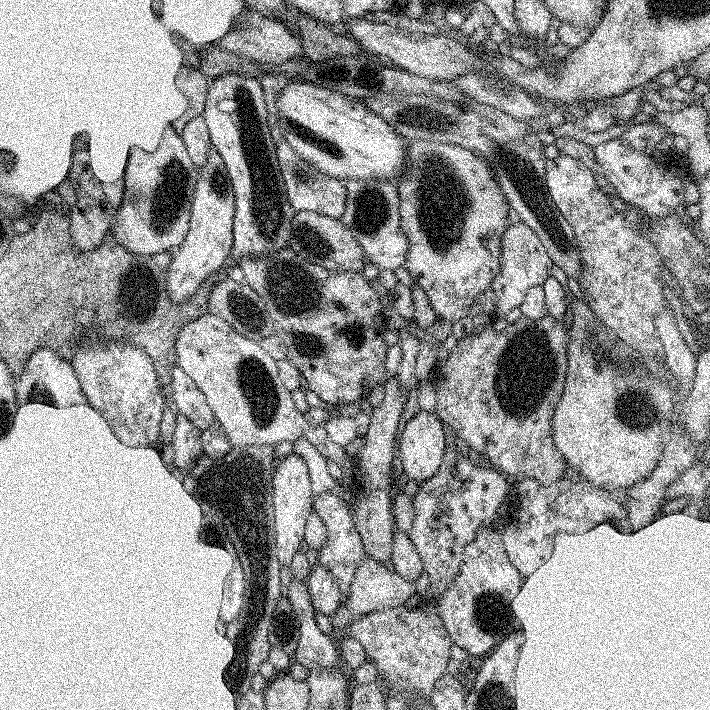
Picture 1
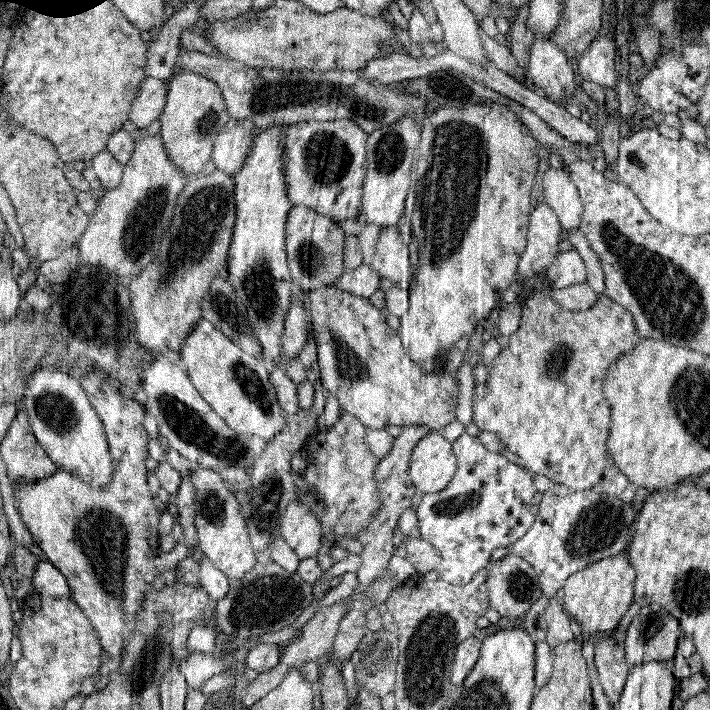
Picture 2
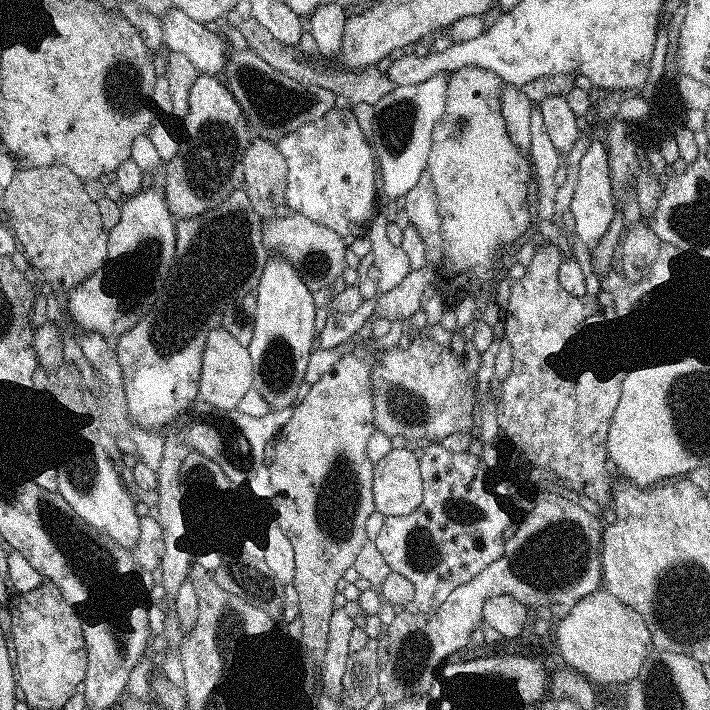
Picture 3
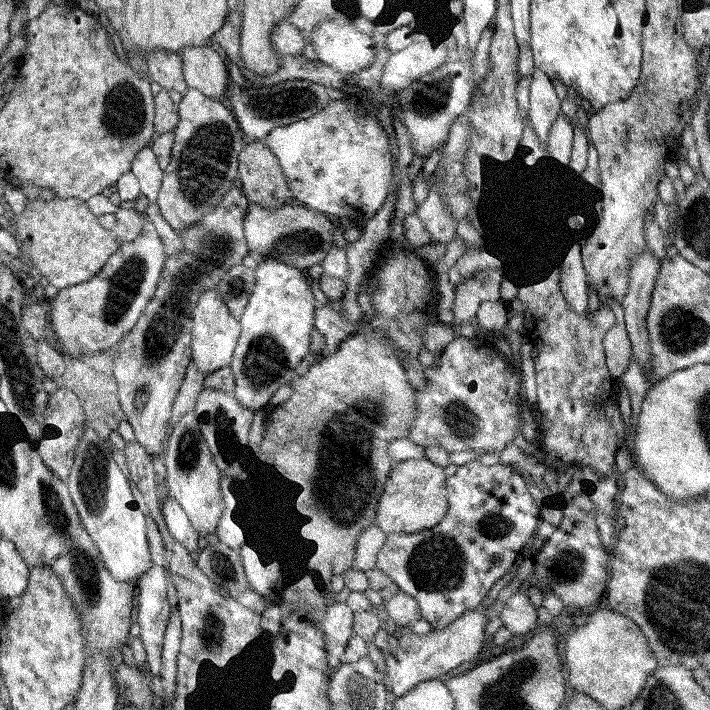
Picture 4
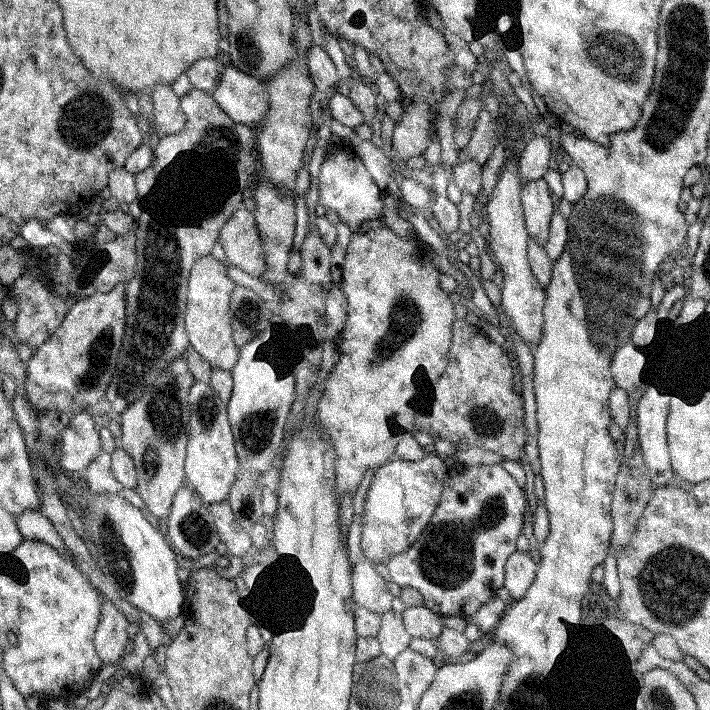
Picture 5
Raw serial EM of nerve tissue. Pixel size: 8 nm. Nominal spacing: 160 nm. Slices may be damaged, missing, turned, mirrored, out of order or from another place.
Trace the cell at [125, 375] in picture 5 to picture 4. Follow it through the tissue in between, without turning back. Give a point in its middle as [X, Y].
[207, 140]

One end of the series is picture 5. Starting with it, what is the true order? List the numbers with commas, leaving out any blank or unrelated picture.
5, 4, 3, 2, 1

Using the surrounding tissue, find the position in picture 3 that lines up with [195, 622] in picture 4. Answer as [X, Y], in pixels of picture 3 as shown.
[211, 614]

